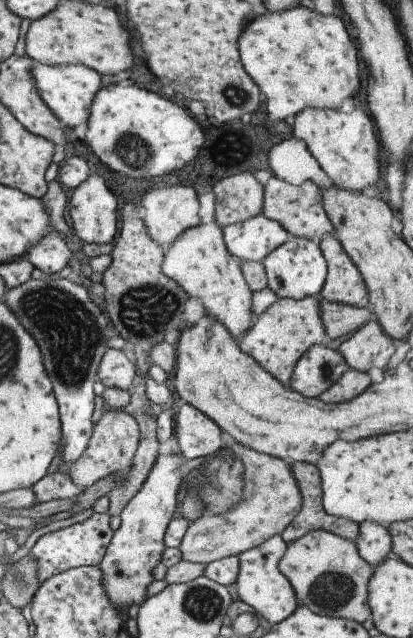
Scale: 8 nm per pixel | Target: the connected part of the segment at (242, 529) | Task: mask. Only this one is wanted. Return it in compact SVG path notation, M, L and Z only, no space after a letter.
M222 432L222 434L223 446L241 462L243 490L241 490L241 500L223 515L203 514L197 520L189 523L178 547L180 560L193 564L203 564L204 566L225 557L238 556L241 552L259 546L273 536L280 536L286 529L287 524L295 518L301 505L301 496L299 490L297 490L297 484L295 484L295 480L291 476L291 470L289 470L290 464L273 456L255 452L255 450L228 438L225 432Z

